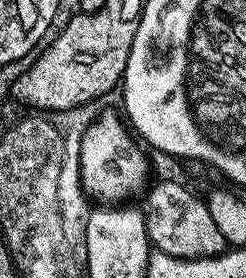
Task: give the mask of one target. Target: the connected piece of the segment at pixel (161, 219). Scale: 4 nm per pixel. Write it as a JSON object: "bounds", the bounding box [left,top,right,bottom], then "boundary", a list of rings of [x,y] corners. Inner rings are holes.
{"bounds":[144,180,228,260],"boundary":[[[159,180],[145,193],[144,215],[146,233],[151,245],[157,251],[181,260],[199,260],[209,256],[221,256],[228,245],[223,234],[220,234],[215,219],[209,214],[209,206],[205,199],[194,192],[189,192],[186,184]]]}

